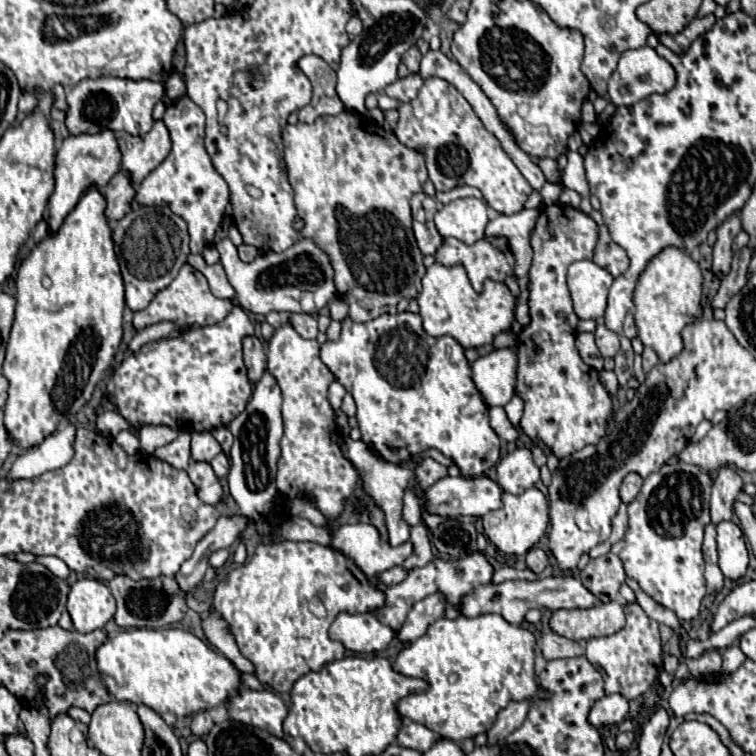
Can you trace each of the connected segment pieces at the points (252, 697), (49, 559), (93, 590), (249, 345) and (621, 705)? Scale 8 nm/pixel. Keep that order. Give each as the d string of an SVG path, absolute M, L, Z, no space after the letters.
M238 690L228 702L228 714L236 722L270 730L270 734L284 738L282 722L288 710L284 702L270 690Z
M40 556L38 562L42 562L58 578L64 578L66 580L70 576L70 568L66 566L66 562L60 560L60 558L56 558L56 556Z
M82 578L70 588L66 608L78 632L92 632L104 628L106 622L114 618L116 602L104 582Z
M256 336L244 338L244 362L250 382L258 382L258 378L262 378L262 372L266 370L266 354Z
M608 694L594 704L590 710L590 724L602 728L606 724L618 724L628 714L628 700L622 694Z

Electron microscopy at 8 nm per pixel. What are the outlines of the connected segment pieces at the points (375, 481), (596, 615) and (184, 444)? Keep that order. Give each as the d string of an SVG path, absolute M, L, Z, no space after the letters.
M350 436L342 438L340 446L342 446L342 452L346 454L346 458L350 458L350 462L354 462L354 468L362 474L366 492L384 510L386 528L390 534L390 546L398 546L398 544L410 540L410 526L402 518L402 494L408 488L408 484L414 480L414 468L402 468L402 466L394 466L390 462L382 462L382 458L378 454L374 454L374 450L370 450L370 446L366 446L362 440L352 440Z
M618 602L586 610L556 610L550 626L556 634L570 640L590 640L596 636L610 636L622 630L626 624L624 608Z
M180 432L178 438L154 452L156 458L162 458L164 462L170 462L174 468L186 470L190 464L190 432Z

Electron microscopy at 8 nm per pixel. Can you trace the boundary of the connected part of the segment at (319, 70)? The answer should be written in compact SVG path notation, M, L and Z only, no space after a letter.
M304 56L298 62L300 70L310 78L314 96L308 106L298 112L300 122L314 122L326 114L340 114L344 112L344 104L336 94L336 72L318 56Z

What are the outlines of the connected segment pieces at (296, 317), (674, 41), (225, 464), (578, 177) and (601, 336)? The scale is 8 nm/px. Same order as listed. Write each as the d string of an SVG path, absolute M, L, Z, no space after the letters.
M290 314L290 322L302 338L316 338L318 336L318 322L310 314Z
M684 28L682 32L678 32L678 34L658 34L658 40L664 44L664 46L668 46L670 50L674 50L676 54L682 54L688 46L690 46L690 42L696 38L696 34L694 34L694 30L688 30L688 28Z
M222 452L222 454L218 454L212 462L212 468L214 468L214 472L216 472L216 476L220 478L220 480L226 480L226 476L228 476L228 470L230 470L230 462L228 462L228 458L226 458L226 454Z
M568 150L568 164L562 172L562 182L566 188L572 188L576 192L582 194L582 203L580 210L590 214L592 212L592 206L590 204L590 192L588 192L588 186L586 186L586 176L584 176L584 164L582 164L582 156L578 152L570 152Z
M602 324L602 326L596 328L594 336L596 336L596 346L598 346L598 350L600 350L600 354L602 354L604 358L616 356L616 352L620 350L618 334L614 334L612 330L608 330L608 328Z

